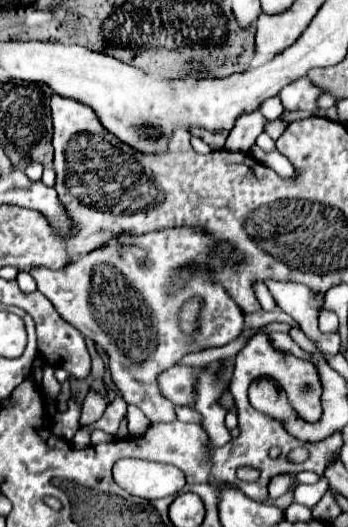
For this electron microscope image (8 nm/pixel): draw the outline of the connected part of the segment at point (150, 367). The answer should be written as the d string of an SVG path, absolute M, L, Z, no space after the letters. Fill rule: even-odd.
M170 227L158 229L146 235L130 235L124 233L120 237L120 247L114 259L102 259L102 249L90 251L82 261L72 261L62 269L46 269L34 267L28 273L36 279L38 291L50 299L50 303L58 309L60 317L74 325L86 339L92 339L98 347L102 347L108 355L108 367L112 371L112 381L118 387L122 399L130 405L136 405L144 411L150 421L174 421L174 405L160 397L156 377L164 369L172 367L180 357L192 351L200 351L206 347L222 347L234 341L244 331L244 311L236 305L236 301L228 295L228 291L216 281L216 271L226 267L240 267L246 263L246 255L234 249L234 245L218 239L214 233L200 227ZM182 269L190 271L190 277L182 281L178 289L174 289L178 273ZM188 297L202 297L202 329L198 337L188 343L176 325L176 311L182 301Z

